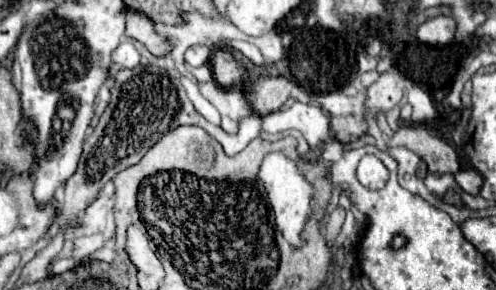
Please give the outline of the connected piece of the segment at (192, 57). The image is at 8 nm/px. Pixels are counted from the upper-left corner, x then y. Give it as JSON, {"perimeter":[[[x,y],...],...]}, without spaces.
{"perimeter":[[[193,45],[185,51],[185,61],[191,65],[191,67],[201,67],[201,65],[207,65],[209,59],[211,59],[211,47],[207,45]]]}

